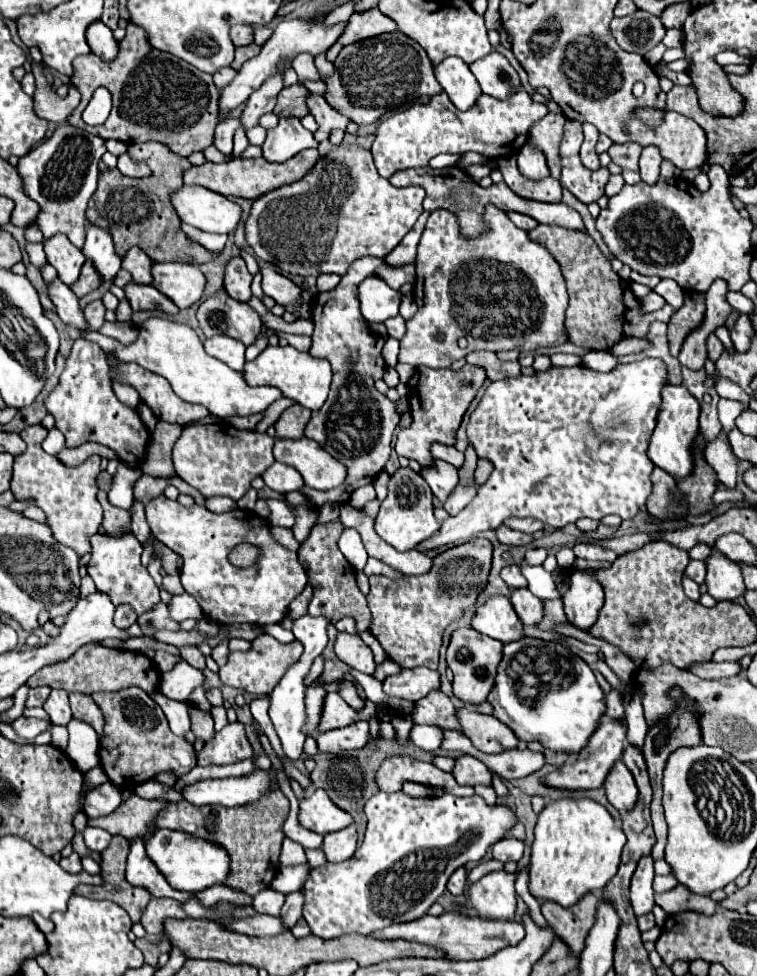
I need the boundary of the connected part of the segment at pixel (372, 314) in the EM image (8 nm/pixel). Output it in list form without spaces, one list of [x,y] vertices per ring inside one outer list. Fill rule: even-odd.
[[[369,276],[359,286],[361,312],[367,322],[385,322],[391,316],[399,314],[401,292],[393,290],[379,276]]]

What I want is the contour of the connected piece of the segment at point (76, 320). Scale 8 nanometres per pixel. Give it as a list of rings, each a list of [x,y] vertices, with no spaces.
[[[55,280],[53,284],[49,284],[49,298],[57,306],[57,314],[67,326],[83,330],[85,316],[79,306],[79,298],[73,294],[69,286],[65,286],[61,280]]]

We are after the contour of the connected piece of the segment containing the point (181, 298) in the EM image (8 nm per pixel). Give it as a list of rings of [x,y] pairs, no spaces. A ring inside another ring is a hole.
[[[165,262],[153,264],[153,286],[169,296],[179,308],[189,308],[201,300],[207,278],[195,264]]]

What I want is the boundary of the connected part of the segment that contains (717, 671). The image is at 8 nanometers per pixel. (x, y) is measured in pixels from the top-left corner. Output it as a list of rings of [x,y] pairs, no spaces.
[[[699,662],[697,666],[689,666],[693,674],[699,678],[727,678],[741,672],[739,662]]]

